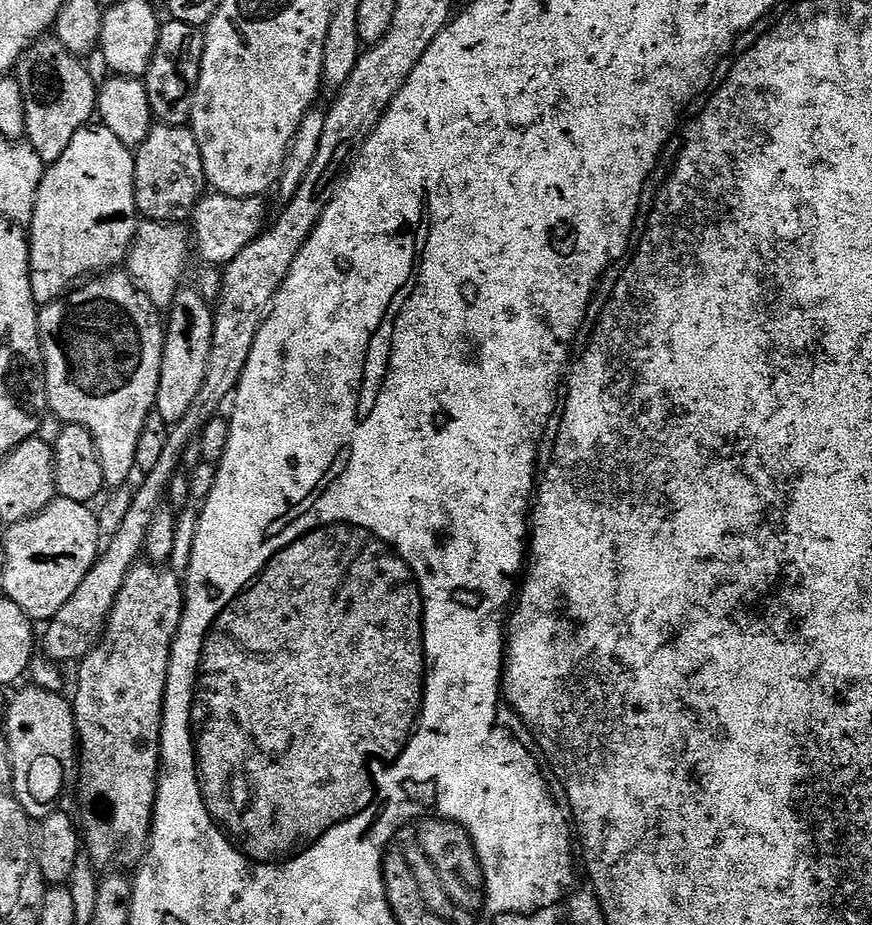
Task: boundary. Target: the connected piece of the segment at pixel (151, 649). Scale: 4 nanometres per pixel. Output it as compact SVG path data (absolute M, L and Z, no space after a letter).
M149 562L137 563L129 569L116 594L112 609L108 611L108 619L103 621L102 635L78 664L80 673L76 676L74 699L78 760L80 756L78 828L87 855L100 870L120 866L116 864L139 865L150 839L158 783L158 745L162 723L160 708L165 705L168 655L172 652L172 639L180 629L183 608L184 589L181 577L175 571Z

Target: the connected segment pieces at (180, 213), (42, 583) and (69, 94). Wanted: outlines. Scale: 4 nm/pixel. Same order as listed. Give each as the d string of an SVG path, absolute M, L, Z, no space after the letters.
M176 122L157 123L149 129L148 136L135 149L134 155L137 213L145 220L187 221L196 201L206 192L204 167L200 164L200 152L191 127L179 128Z
M56 498L41 512L27 520L18 521L7 529L4 536L4 592L3 595L14 601L33 622L51 620L66 602L70 594L82 586L82 578L92 569L98 555L96 544L101 543L96 525L96 513L88 504L79 504L73 500Z
M41 38L29 44L16 62L14 78L22 90L24 136L27 147L33 148L45 165L53 164L70 144L70 138L74 138L74 134L78 134L78 130L91 121L88 119L93 119L97 111L98 85L90 78L87 67L54 38Z

